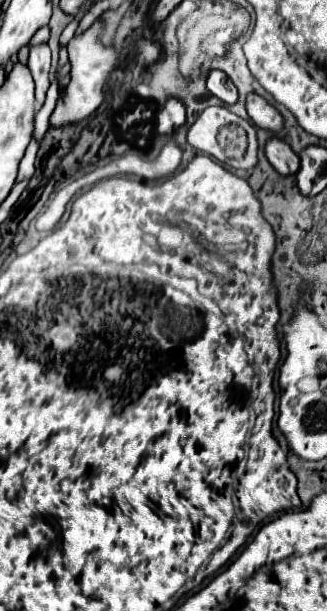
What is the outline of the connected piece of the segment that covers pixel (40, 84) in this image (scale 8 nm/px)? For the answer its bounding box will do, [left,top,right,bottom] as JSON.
[27,44,51,108]

